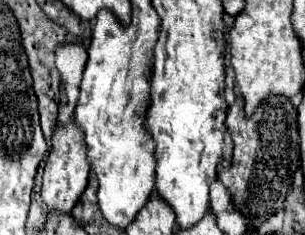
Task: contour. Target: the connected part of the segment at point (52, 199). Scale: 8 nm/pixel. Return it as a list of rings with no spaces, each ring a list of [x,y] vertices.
[[[71,122],[67,124],[55,124],[53,128],[53,138],[51,138],[51,152],[45,160],[43,168],[43,200],[51,210],[59,212],[71,212],[79,196],[83,194],[87,186],[87,176],[89,176],[89,162],[85,160],[85,140],[81,140],[81,132],[77,132],[77,126]]]

